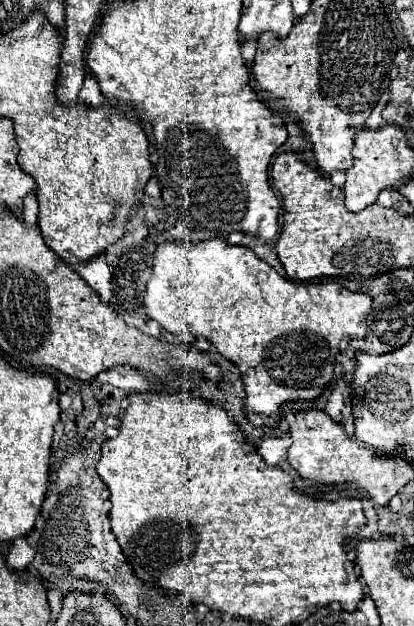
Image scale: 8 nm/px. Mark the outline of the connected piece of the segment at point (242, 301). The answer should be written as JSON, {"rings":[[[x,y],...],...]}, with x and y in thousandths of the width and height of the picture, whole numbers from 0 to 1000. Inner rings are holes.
{"rings":[[[510,379],[500,385],[486,388],[461,388],[461,385],[394,385],[379,391],[374,398],[374,427],[370,427],[370,439],[355,449],[355,465],[345,471],[345,487],[350,487],[350,500],[374,510],[399,529],[432,535],[437,526],[461,526],[461,532],[471,538],[490,535],[500,545],[510,545],[524,561],[548,570],[558,580],[572,583],[572,589],[582,593],[582,605],[592,615],[592,637],[587,637],[587,650],[592,650],[592,663],[601,669],[606,679],[616,682],[664,682],[679,669],[679,644],[688,641],[756,641],[761,634],[775,631],[775,625],[790,618],[790,612],[800,609],[804,596],[809,596],[809,564],[819,561],[819,548],[829,538],[877,538],[886,529],[886,503],[896,497],[896,474],[882,468],[853,468],[824,455],[814,455],[809,449],[775,449],[775,452],[708,452],[688,442],[679,442],[650,420],[630,417],[601,395],[587,391],[553,391],[543,382],[529,379]]]}

